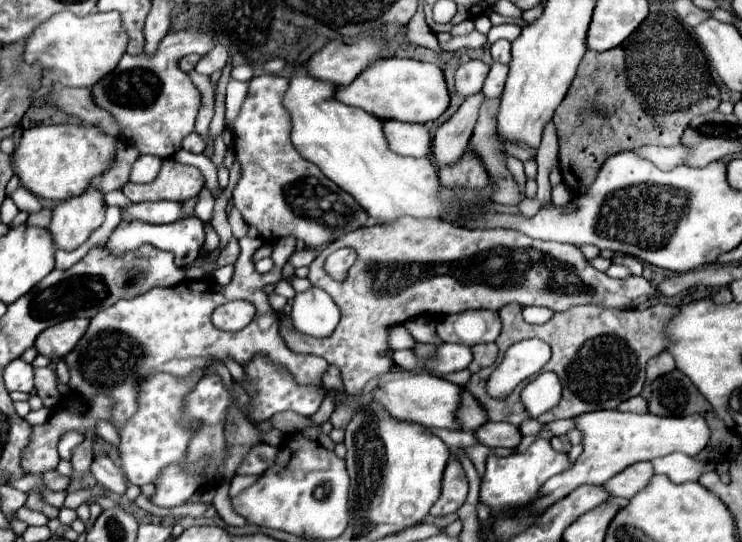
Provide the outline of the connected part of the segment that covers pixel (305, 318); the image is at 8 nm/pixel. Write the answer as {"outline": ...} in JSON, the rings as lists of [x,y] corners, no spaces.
{"outline":[[[310,287],[304,293],[296,293],[290,313],[296,329],[312,337],[326,337],[340,321],[340,311],[328,293],[320,287]]]}

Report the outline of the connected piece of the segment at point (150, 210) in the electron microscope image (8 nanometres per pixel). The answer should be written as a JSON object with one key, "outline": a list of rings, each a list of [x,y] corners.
{"outline":[[[154,201],[154,203],[134,203],[122,209],[124,219],[140,219],[148,223],[174,223],[184,219],[182,203],[176,201]]]}

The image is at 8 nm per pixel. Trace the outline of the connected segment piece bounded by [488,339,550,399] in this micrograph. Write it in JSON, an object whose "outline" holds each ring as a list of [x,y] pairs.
{"outline":[[[526,339],[514,343],[504,361],[488,379],[488,393],[492,397],[506,397],[520,381],[536,375],[550,359],[550,347],[540,339]]]}

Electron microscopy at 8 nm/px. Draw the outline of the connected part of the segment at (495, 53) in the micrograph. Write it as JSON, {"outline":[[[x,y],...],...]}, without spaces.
{"outline":[[[496,41],[492,47],[492,59],[498,63],[510,63],[510,41]]]}

